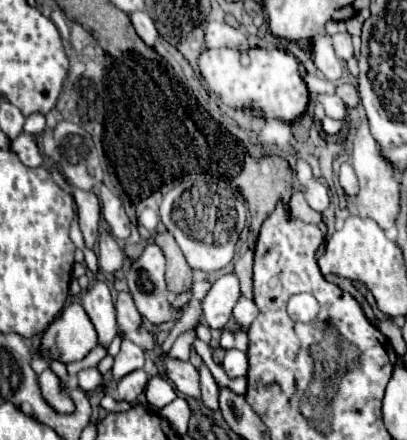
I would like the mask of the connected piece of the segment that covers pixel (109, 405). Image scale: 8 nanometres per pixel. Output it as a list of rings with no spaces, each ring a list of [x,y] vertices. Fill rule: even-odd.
[[[104,394],[104,398],[101,399],[100,404],[102,408],[106,408],[108,412],[124,412],[124,410],[130,408],[128,402],[116,402],[110,394]]]

